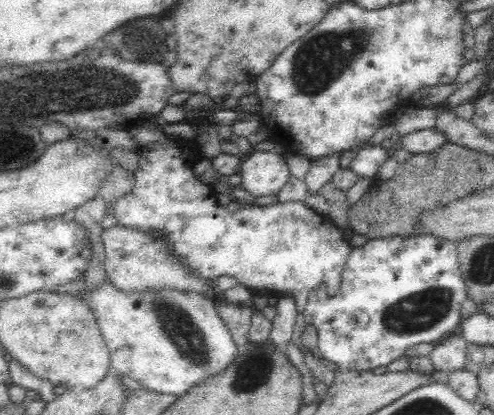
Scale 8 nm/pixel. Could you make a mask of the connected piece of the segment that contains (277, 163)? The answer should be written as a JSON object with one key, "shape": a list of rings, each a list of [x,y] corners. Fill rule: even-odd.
{"shape":[[[270,151],[250,153],[248,159],[241,162],[239,173],[240,187],[252,196],[275,195],[293,176],[285,156]]]}

